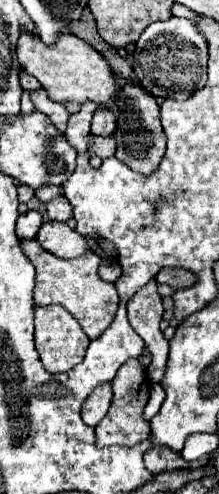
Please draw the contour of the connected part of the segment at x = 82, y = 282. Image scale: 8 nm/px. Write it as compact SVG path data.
M36 238L32 240L20 240L22 252L32 260L36 268L36 288L34 288L34 304L36 306L52 306L60 304L64 306L84 328L84 332L90 336L90 340L96 340L102 336L102 332L112 324L119 306L119 296L116 286L110 282L104 282L98 276L98 256L94 252L84 252L80 258L58 258L44 250Z

